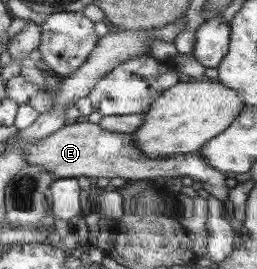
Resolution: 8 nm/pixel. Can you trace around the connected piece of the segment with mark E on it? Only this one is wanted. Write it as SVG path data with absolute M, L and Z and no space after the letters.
M74 122L67 124L50 133L37 142L26 144L23 147L23 157L28 166L38 166L51 173L58 179L65 178L121 178L126 181L150 180L161 182L166 177L190 177L186 181L200 182L201 193L210 195L220 201L226 201L229 188L226 187L224 173L216 171L208 164L199 152L191 154L172 154L164 159L146 159L134 146L131 134L119 134L104 131L96 123Z

